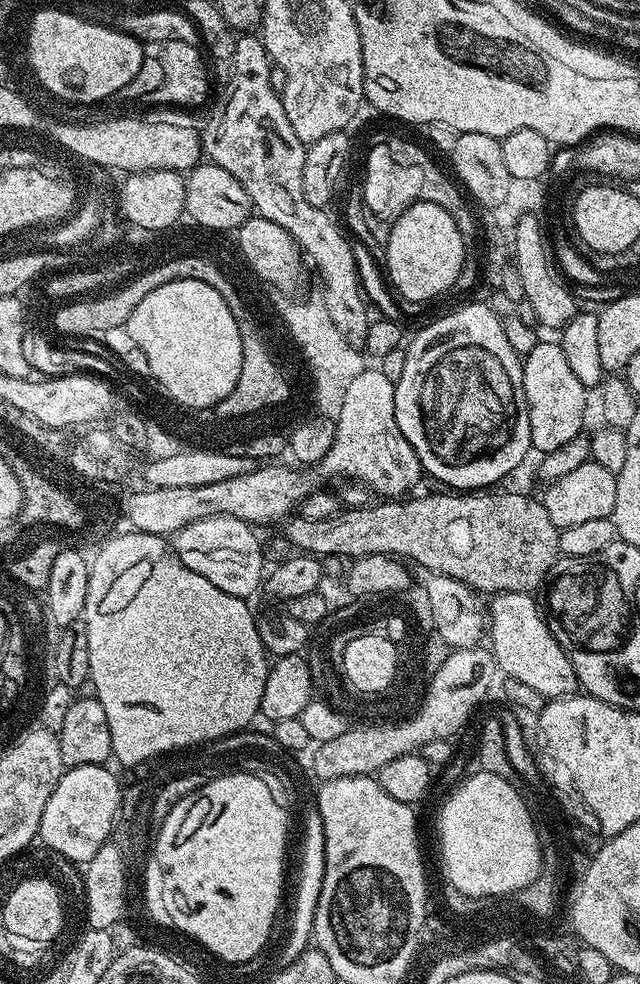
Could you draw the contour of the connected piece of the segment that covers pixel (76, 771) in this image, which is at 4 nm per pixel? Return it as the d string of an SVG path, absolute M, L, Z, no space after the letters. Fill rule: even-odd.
M78 764L69 767L60 779L52 803L46 806L40 823L39 835L44 836L51 851L62 855L76 866L87 865L102 846L109 843L112 823L120 808L122 784L103 764Z

